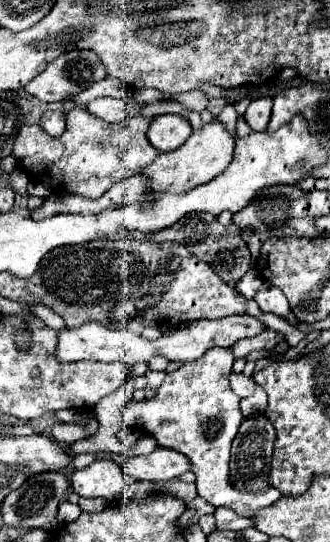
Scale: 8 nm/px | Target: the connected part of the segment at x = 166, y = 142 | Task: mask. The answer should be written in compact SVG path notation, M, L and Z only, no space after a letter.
M163 114L151 122L147 136L157 152L171 152L177 150L191 136L191 132L193 128L185 116Z

